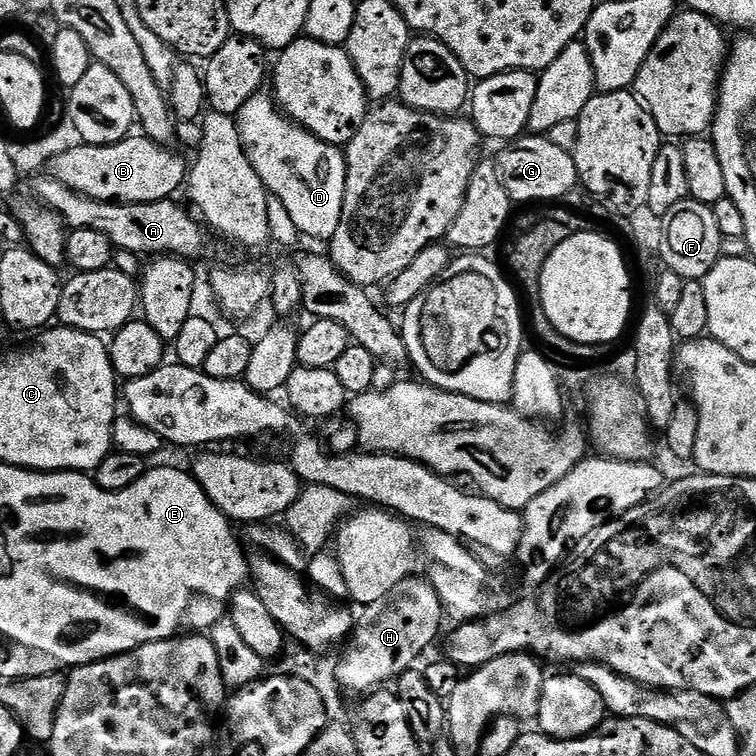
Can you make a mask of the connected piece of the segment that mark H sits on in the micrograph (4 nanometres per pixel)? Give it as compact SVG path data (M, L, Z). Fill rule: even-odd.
M413 574L394 586L381 600L367 605L361 616L357 615L350 639L343 645L336 680L348 692L367 694L377 691L389 680L395 681L432 643L440 632L442 609L436 587L431 579L419 580Z

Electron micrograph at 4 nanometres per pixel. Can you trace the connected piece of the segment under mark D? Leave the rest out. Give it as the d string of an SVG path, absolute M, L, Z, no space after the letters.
M257 94L242 106L238 114L241 141L244 153L250 158L258 178L262 178L265 188L286 206L291 221L297 227L299 235L313 236L316 240L331 241L334 230L338 230L338 222L342 218L342 202L346 194L346 166L348 161L345 153L335 144L322 142L314 134L310 134L294 120L288 119L278 107L271 95Z

